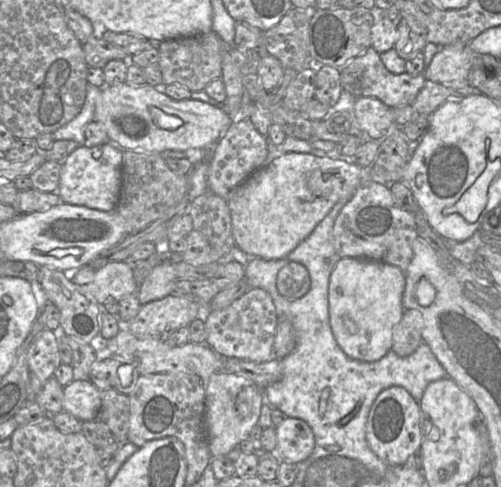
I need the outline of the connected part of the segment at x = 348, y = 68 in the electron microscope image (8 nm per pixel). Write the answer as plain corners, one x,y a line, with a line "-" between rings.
369,47
350,60
340,70
340,82
344,91
355,97
377,98
391,108
411,105
426,82
424,74
409,75
406,72
394,74
388,71
380,58
380,54
373,47

